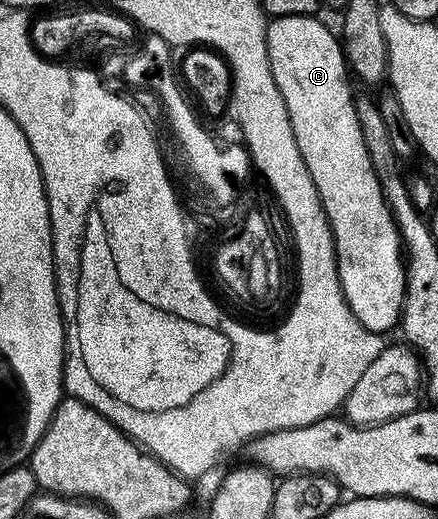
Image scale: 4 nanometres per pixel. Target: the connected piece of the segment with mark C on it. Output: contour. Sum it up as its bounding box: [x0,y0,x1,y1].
[266,16,406,334]

